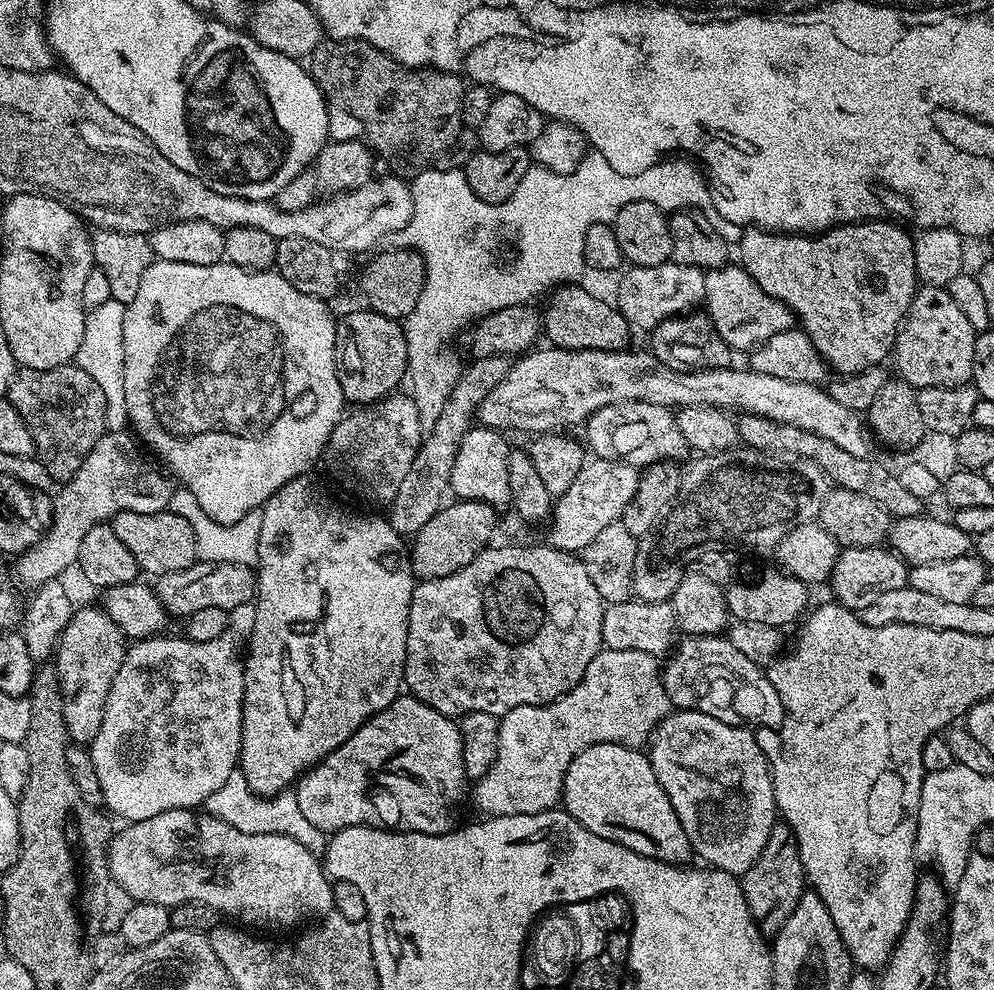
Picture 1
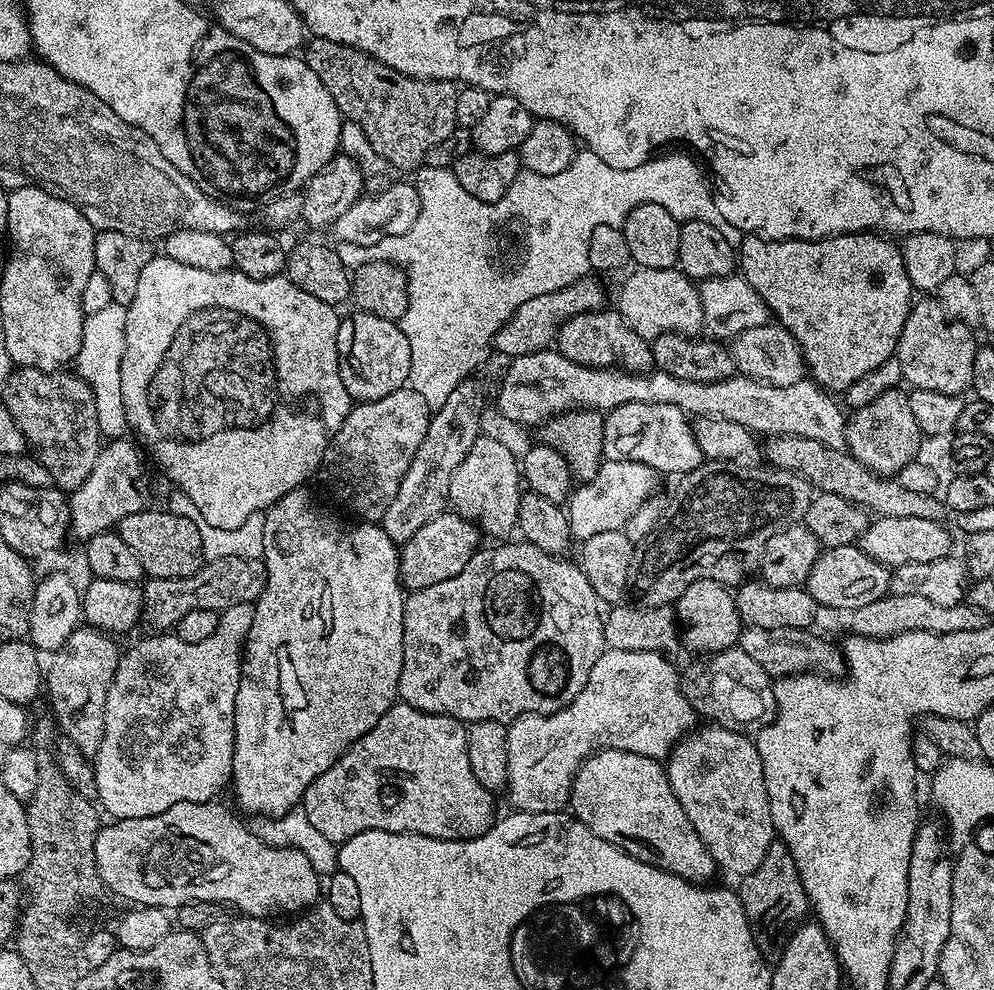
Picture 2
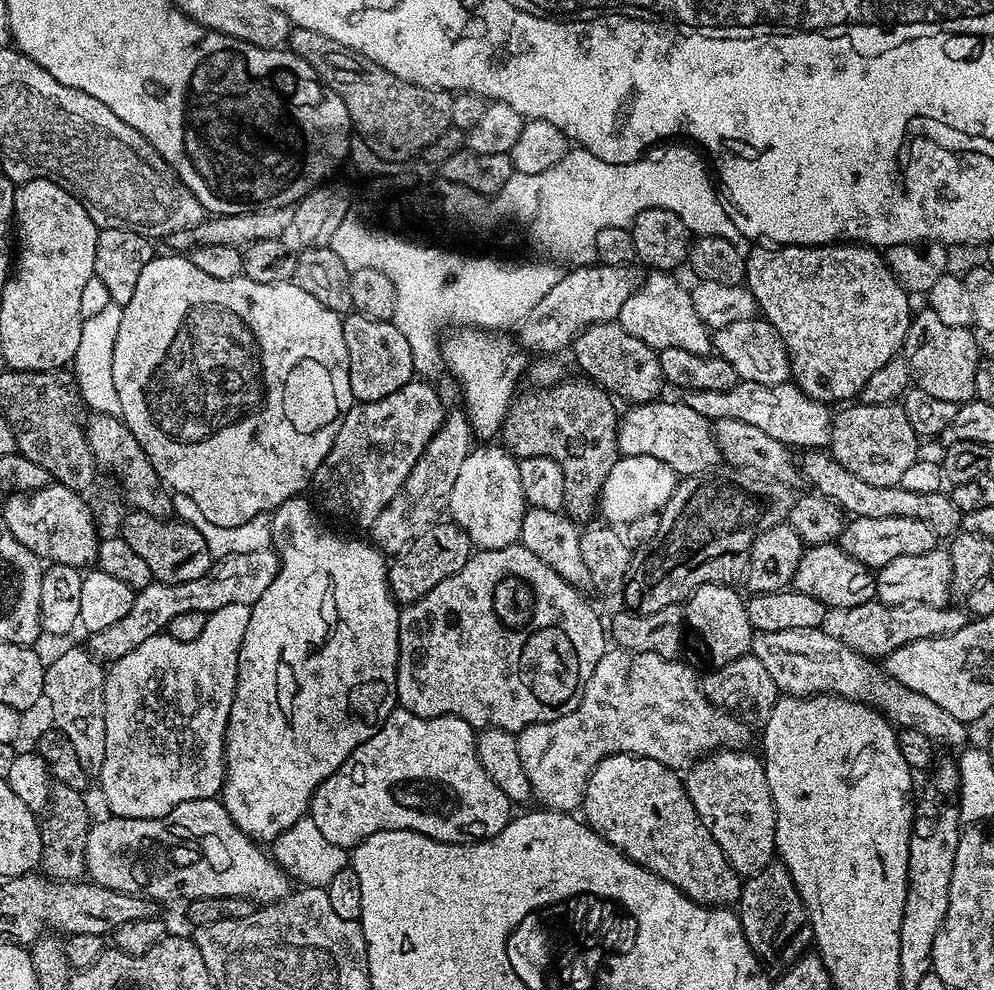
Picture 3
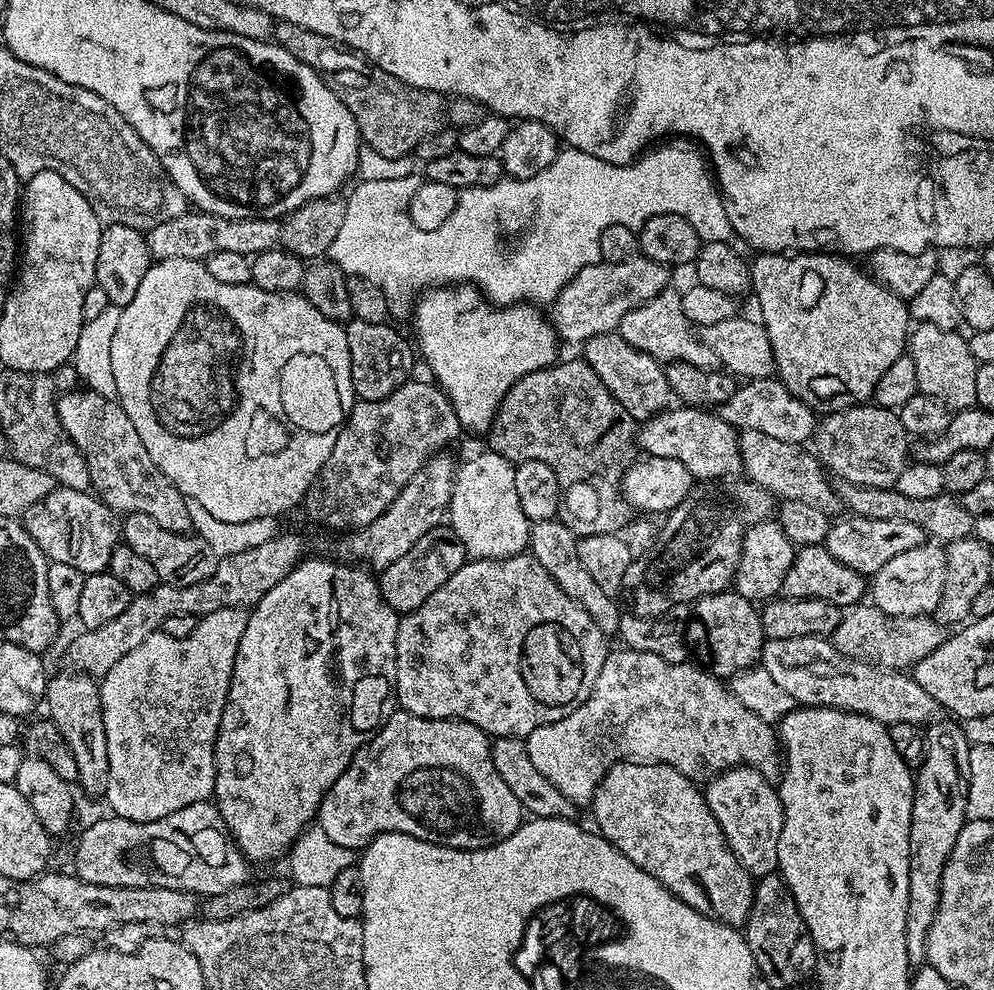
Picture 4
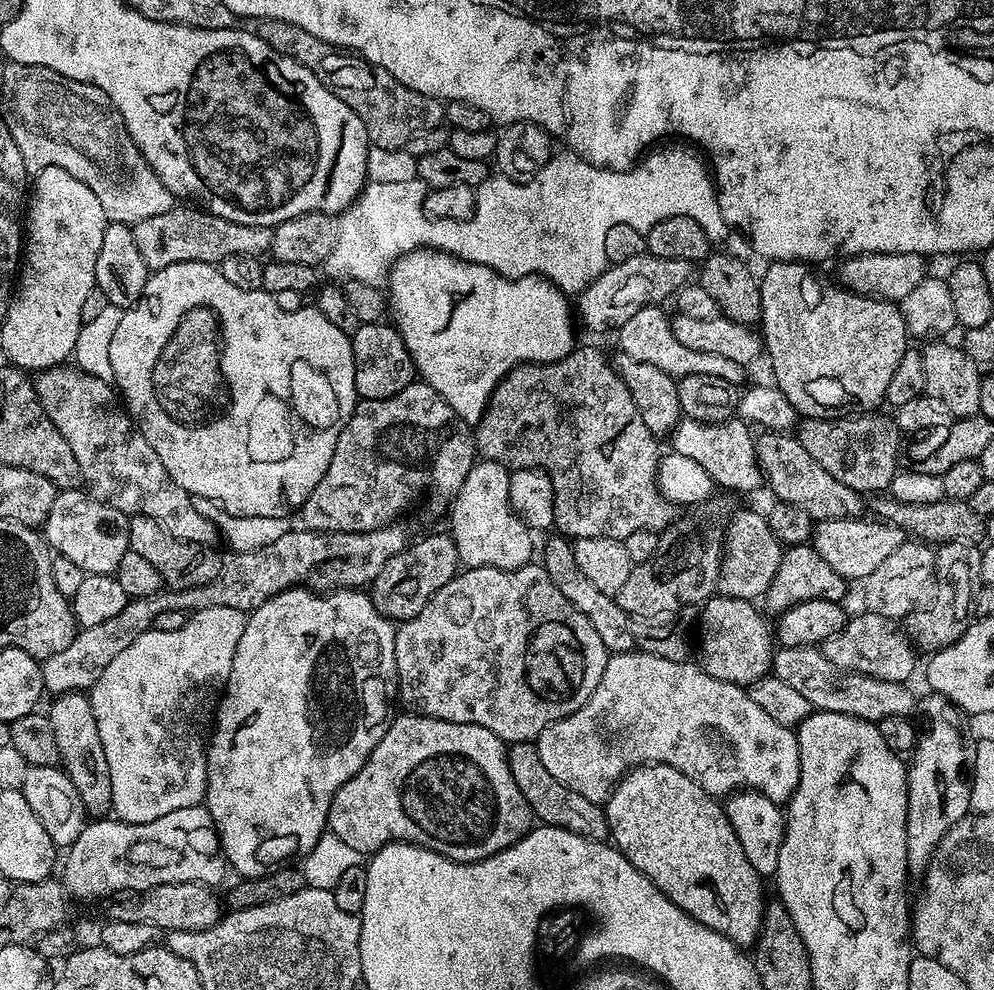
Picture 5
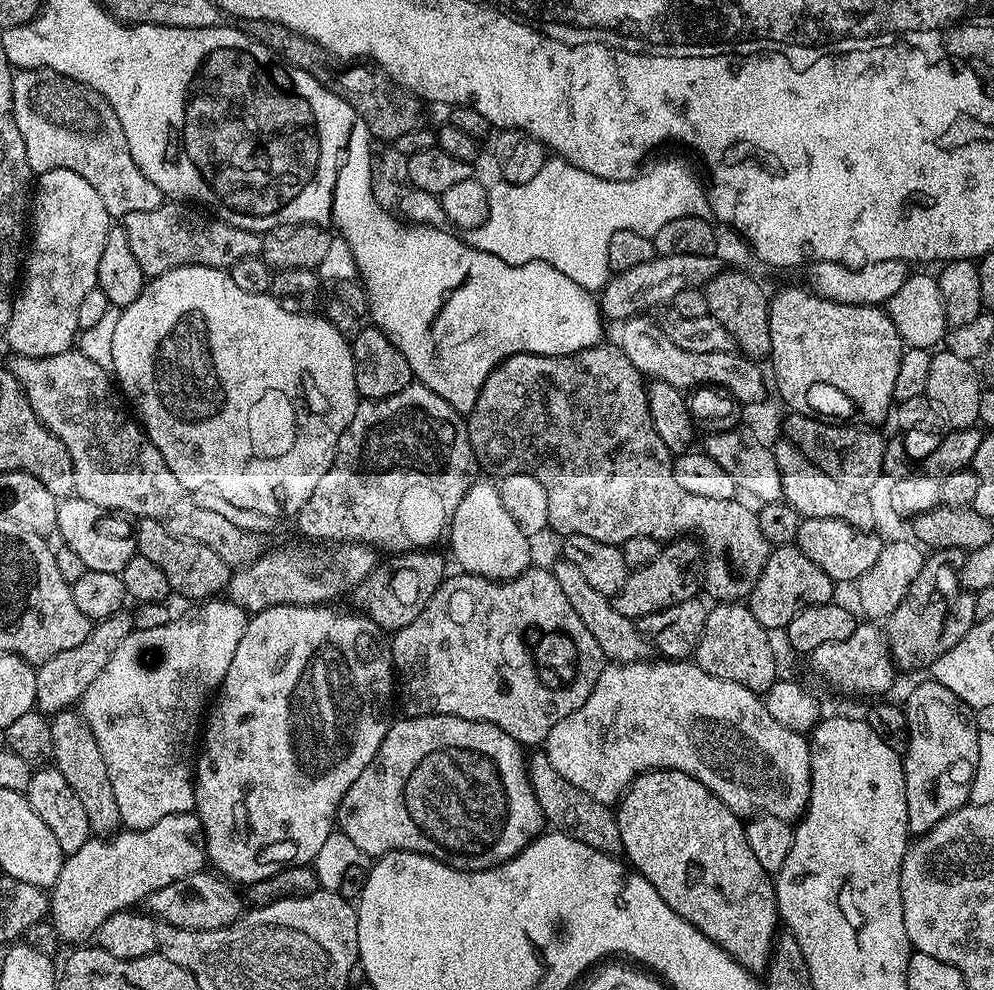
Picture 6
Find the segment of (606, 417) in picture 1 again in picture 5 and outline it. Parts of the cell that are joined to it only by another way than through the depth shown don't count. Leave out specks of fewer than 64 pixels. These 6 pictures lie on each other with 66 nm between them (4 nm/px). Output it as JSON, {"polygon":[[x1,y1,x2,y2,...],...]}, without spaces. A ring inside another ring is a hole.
{"polygon":[[739,418,723,420,717,424,703,424,697,420,681,419,670,433,671,451,686,454,693,462,698,462,706,474,710,474,713,485,720,484,729,493,752,492,759,484,765,483,764,474,756,457,754,432,745,421]]}

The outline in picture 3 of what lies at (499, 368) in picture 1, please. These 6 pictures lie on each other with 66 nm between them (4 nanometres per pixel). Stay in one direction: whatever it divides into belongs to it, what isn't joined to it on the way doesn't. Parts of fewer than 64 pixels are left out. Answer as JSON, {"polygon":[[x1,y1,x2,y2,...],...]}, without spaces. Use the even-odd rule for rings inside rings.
{"polygon":[[449,411,444,417,442,426,434,434,434,438,430,438,426,450,422,450,418,462,414,462,414,470,410,470,406,482,402,482,398,494,394,494,394,498,378,514,378,518,374,518,370,526,371,543,375,544,385,557,399,556,418,538,422,538,426,530,441,523,442,517,448,511,450,490,454,490,458,470,462,462,466,462,468,453,473,447,474,433,472,425,468,423,467,412]]}

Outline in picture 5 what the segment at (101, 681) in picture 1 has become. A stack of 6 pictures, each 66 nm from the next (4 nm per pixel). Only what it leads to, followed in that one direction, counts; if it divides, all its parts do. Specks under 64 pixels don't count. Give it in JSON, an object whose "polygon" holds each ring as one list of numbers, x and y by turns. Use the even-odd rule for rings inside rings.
{"polygon":[[61,692,49,708,46,715,50,726,54,726,54,739,58,741,58,754,64,772,78,786,78,798,82,798,82,806,89,817,104,818,112,812,112,791,110,790,110,766,106,763,106,750,102,750,102,738,98,734,98,722,94,722,92,701,82,692]]}

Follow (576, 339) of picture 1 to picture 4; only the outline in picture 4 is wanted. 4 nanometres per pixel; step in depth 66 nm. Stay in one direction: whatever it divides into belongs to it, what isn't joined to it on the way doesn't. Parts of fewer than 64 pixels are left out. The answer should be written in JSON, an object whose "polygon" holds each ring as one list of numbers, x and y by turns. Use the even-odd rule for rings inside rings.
{"polygon":[[619,331,598,334,594,338,584,341,582,351,584,351,582,359,588,363,590,370,594,370,594,374,598,374,598,378,602,378,602,384,606,386,606,390,610,390,610,394,614,394,614,398,618,398,621,406,632,415,633,421,649,420,651,416,657,416,673,403,674,397,670,390,670,382,666,382,664,373,665,365,650,354,642,354,642,350,634,350,634,346,630,346,630,342,626,342,626,338,622,338]]}

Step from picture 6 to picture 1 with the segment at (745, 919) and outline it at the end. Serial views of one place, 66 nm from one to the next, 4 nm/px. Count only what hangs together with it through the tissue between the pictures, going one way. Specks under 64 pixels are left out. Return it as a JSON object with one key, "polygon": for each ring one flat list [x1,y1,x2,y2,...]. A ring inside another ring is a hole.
{"polygon":[[595,744,582,750,564,775,562,808,586,826,586,830,598,834,598,838,618,842,634,850,634,854,667,864,684,866,689,863,686,832,641,749,621,744]]}

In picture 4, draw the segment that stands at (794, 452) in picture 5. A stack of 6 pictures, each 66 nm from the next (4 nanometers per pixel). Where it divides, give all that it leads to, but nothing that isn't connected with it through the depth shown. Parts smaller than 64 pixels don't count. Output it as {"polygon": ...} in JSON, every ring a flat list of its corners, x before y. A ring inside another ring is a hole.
{"polygon":[[743,430,739,437,740,462,743,475,747,479,762,486,780,500,810,502,810,506,818,506,829,514,841,510,842,503,829,473,805,445,782,442,771,434,762,434,762,430]]}

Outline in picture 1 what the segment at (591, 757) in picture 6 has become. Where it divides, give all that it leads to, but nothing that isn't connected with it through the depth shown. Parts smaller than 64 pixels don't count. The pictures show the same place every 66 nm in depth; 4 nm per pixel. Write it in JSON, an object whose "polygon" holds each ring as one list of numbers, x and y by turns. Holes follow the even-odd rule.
{"polygon":[[604,648,593,658,590,666,586,666,586,674,580,684,570,689,565,696,560,696,557,700,549,704,531,704,530,706,511,708,506,715,499,717,500,729,498,730,498,754,496,755,496,761,494,762,494,766,490,766,490,770,481,780,475,781,473,788,476,789,473,792,471,789,470,800,472,796,473,802,489,817,538,814,539,812,547,812,555,809,562,800,566,770,570,766,570,762,574,762,574,758,578,754,582,754,582,750,586,750,595,744,621,744,627,748,643,749,651,741,652,733,656,731,656,727,668,717,669,711,668,695,664,689,662,679,662,664,657,657,646,654,642,650,610,650,609,648]]}

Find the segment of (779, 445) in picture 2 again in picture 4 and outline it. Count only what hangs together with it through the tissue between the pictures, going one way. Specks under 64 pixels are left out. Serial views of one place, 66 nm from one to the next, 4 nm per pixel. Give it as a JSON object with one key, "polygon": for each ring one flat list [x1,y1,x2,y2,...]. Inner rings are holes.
{"polygon":[[845,480,835,485,836,494,841,503,849,508,847,511,862,518,899,518,902,522,914,522,914,526,922,526,925,537,936,542,961,540,972,535,971,516,955,495,945,494,938,498,906,498,906,494,896,491,895,487,875,488,874,486,858,486]]}

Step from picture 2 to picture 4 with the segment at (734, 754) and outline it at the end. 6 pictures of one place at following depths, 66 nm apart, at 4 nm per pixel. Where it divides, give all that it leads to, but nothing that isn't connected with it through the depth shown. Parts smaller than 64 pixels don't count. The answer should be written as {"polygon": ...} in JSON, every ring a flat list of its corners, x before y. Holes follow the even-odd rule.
{"polygon":[[743,766,715,773,707,784,708,788,703,789,704,800,710,806,718,826,722,826,722,834,738,862,742,862,742,866,753,878,773,875,778,869,778,838,782,838,784,821,784,807,780,801,777,785,769,777,762,775,757,768]]}

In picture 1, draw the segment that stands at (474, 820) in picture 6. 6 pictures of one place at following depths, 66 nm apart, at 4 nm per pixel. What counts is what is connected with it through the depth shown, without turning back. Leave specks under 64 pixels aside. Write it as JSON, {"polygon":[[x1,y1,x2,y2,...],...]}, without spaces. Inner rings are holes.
{"polygon":[[401,694,396,697,394,702,390,702,390,706,386,706,386,710,382,710,376,716,371,716,362,727,354,730,354,734,350,738,346,738,346,742,342,742,342,746,338,746,338,750,334,750,326,758,318,761,314,767,308,769,296,781,294,793,297,798,298,809,301,810,303,817,310,822,311,826,316,826,318,830,325,834,341,832,344,828,382,828,385,830,403,830,406,832,421,832,431,836,441,836,443,832,453,831,452,815,455,814,456,807,460,804,460,799,463,796,465,799,466,796,464,784,466,785,466,777,462,766,462,740,460,738,459,723,453,717,443,716,438,710,426,706,421,700,417,700,415,696]]}

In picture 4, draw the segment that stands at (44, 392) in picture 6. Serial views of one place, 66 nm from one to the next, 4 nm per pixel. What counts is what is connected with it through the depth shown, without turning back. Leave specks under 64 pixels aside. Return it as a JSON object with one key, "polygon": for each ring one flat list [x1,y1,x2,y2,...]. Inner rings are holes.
{"polygon":[[69,390,57,399,56,409,66,434,86,458,86,466,90,466,91,491,113,512,150,514,158,526,171,532,188,532,192,528,188,500,154,466,154,458,146,454,146,446,142,446,142,438,138,438,138,430,126,418,119,400,89,390]]}

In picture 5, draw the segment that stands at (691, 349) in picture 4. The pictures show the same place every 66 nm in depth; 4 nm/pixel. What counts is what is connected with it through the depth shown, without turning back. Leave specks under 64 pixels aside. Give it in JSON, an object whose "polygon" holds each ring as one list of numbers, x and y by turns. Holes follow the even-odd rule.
{"polygon":[[660,306,643,308,638,310,638,314,626,318,626,322,618,330,618,336,620,336,619,351,638,362,650,362,650,366,658,366,658,370,677,378,690,374,714,374,714,378,726,378,726,382,731,384,739,385,741,383,740,379,743,378,745,372,742,365,738,362,730,362,730,358,722,358,722,354,702,354,702,350,690,350,689,347,682,346,682,342,678,342,678,338,674,338,669,313,664,313,664,310]]}

